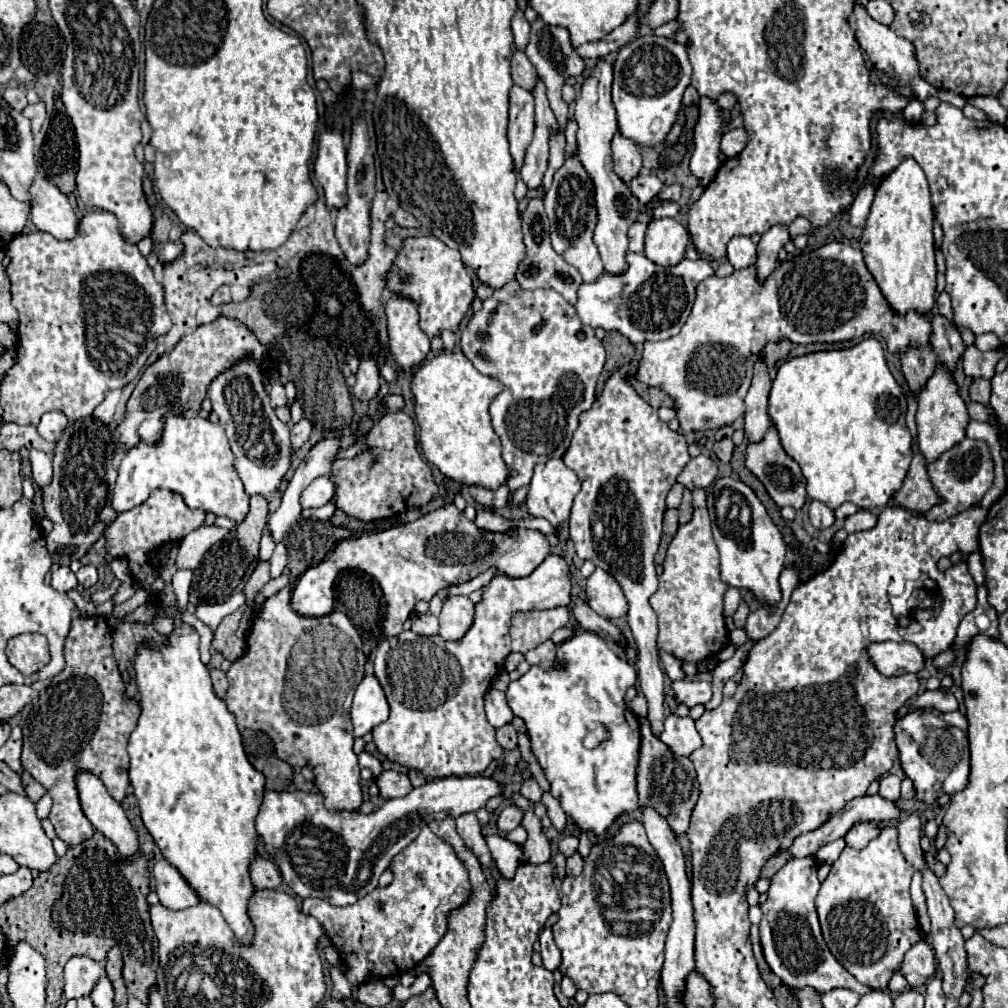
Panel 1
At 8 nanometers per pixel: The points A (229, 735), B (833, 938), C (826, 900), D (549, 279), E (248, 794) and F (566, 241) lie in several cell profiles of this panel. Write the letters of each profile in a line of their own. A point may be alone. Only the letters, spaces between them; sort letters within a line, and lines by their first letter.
A E
B C
D
F

